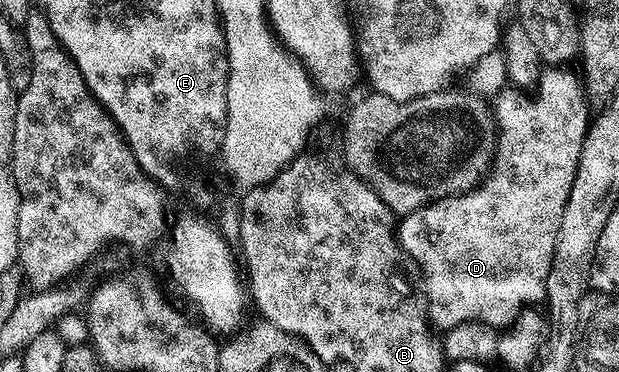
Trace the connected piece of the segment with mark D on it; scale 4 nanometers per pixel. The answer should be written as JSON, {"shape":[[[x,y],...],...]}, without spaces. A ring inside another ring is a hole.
{"shape":[[[549,67],[542,72],[541,94],[537,101],[516,87],[506,87],[496,95],[497,160],[481,185],[460,197],[431,201],[400,218],[401,246],[425,276],[423,292],[427,298],[429,320],[438,330],[448,331],[464,321],[508,327],[522,309],[545,300],[547,275],[555,255],[556,232],[563,221],[563,211],[571,194],[580,152],[591,122],[582,82],[578,76],[576,79],[573,74],[565,72],[569,71],[559,67]]]}

